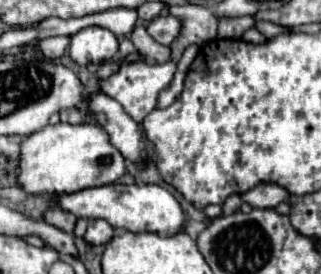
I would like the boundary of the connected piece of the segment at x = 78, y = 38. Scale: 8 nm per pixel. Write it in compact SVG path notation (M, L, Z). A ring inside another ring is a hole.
M88 26L72 36L68 52L74 62L86 66L90 62L102 62L112 58L118 52L118 40L106 28Z

